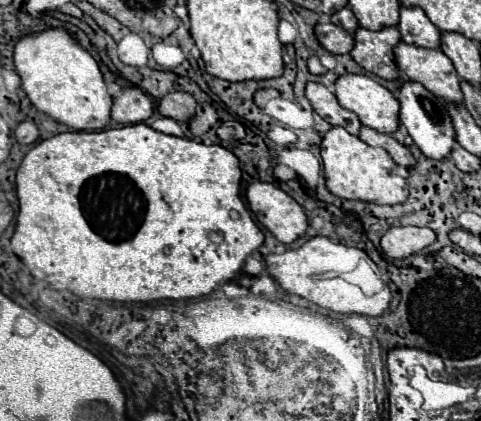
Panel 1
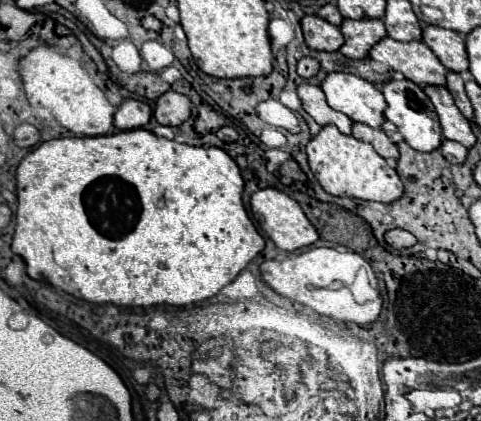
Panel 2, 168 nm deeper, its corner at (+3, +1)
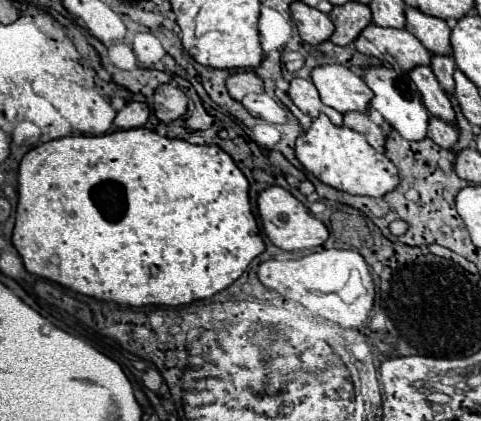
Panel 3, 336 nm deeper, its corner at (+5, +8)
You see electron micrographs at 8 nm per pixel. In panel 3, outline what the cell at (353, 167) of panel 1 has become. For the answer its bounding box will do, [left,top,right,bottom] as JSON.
[295,114,399,198]

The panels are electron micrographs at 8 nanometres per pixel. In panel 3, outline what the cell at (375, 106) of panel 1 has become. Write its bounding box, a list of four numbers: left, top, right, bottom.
[311,64,373,114]

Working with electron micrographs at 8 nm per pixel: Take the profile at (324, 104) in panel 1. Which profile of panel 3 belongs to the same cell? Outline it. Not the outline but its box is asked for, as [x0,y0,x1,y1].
[287,78,343,126]

